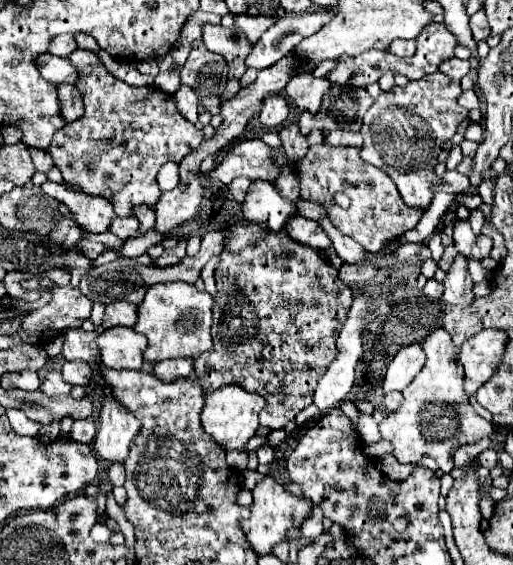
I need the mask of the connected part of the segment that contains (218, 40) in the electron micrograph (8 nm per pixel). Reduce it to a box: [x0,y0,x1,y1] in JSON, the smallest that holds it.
[203,24,251,98]

